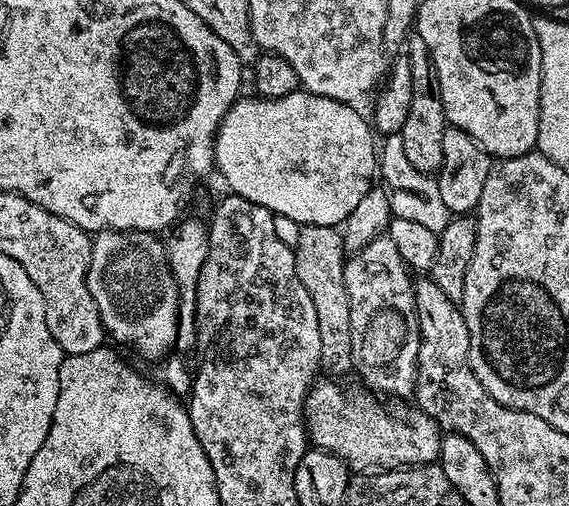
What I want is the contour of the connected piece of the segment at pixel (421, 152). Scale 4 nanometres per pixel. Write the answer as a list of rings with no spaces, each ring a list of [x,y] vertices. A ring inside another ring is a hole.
[[[413,34],[408,37],[407,55],[411,62],[411,110],[407,114],[407,122],[403,122],[400,130],[404,153],[414,173],[436,174],[441,171],[443,134],[447,127],[439,90],[439,74],[427,50],[427,42],[423,42],[421,36]]]

